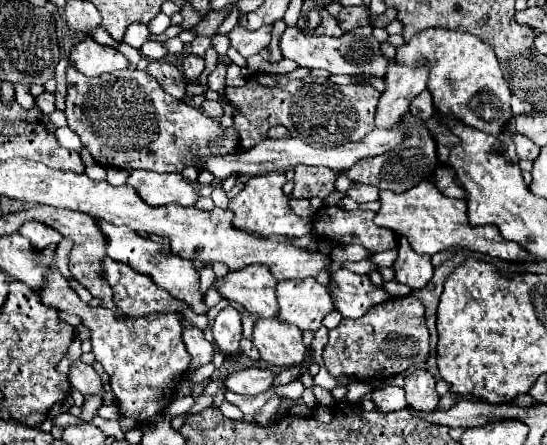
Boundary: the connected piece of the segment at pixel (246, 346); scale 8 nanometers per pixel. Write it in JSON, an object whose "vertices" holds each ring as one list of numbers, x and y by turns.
{"vertices":[[245,318,242,319,242,339,240,341,240,348,253,360,253,362,257,362,257,360,261,360,261,356,259,356,259,350,254,346,253,342,251,342,251,330,253,330,253,322,245,322]]}

